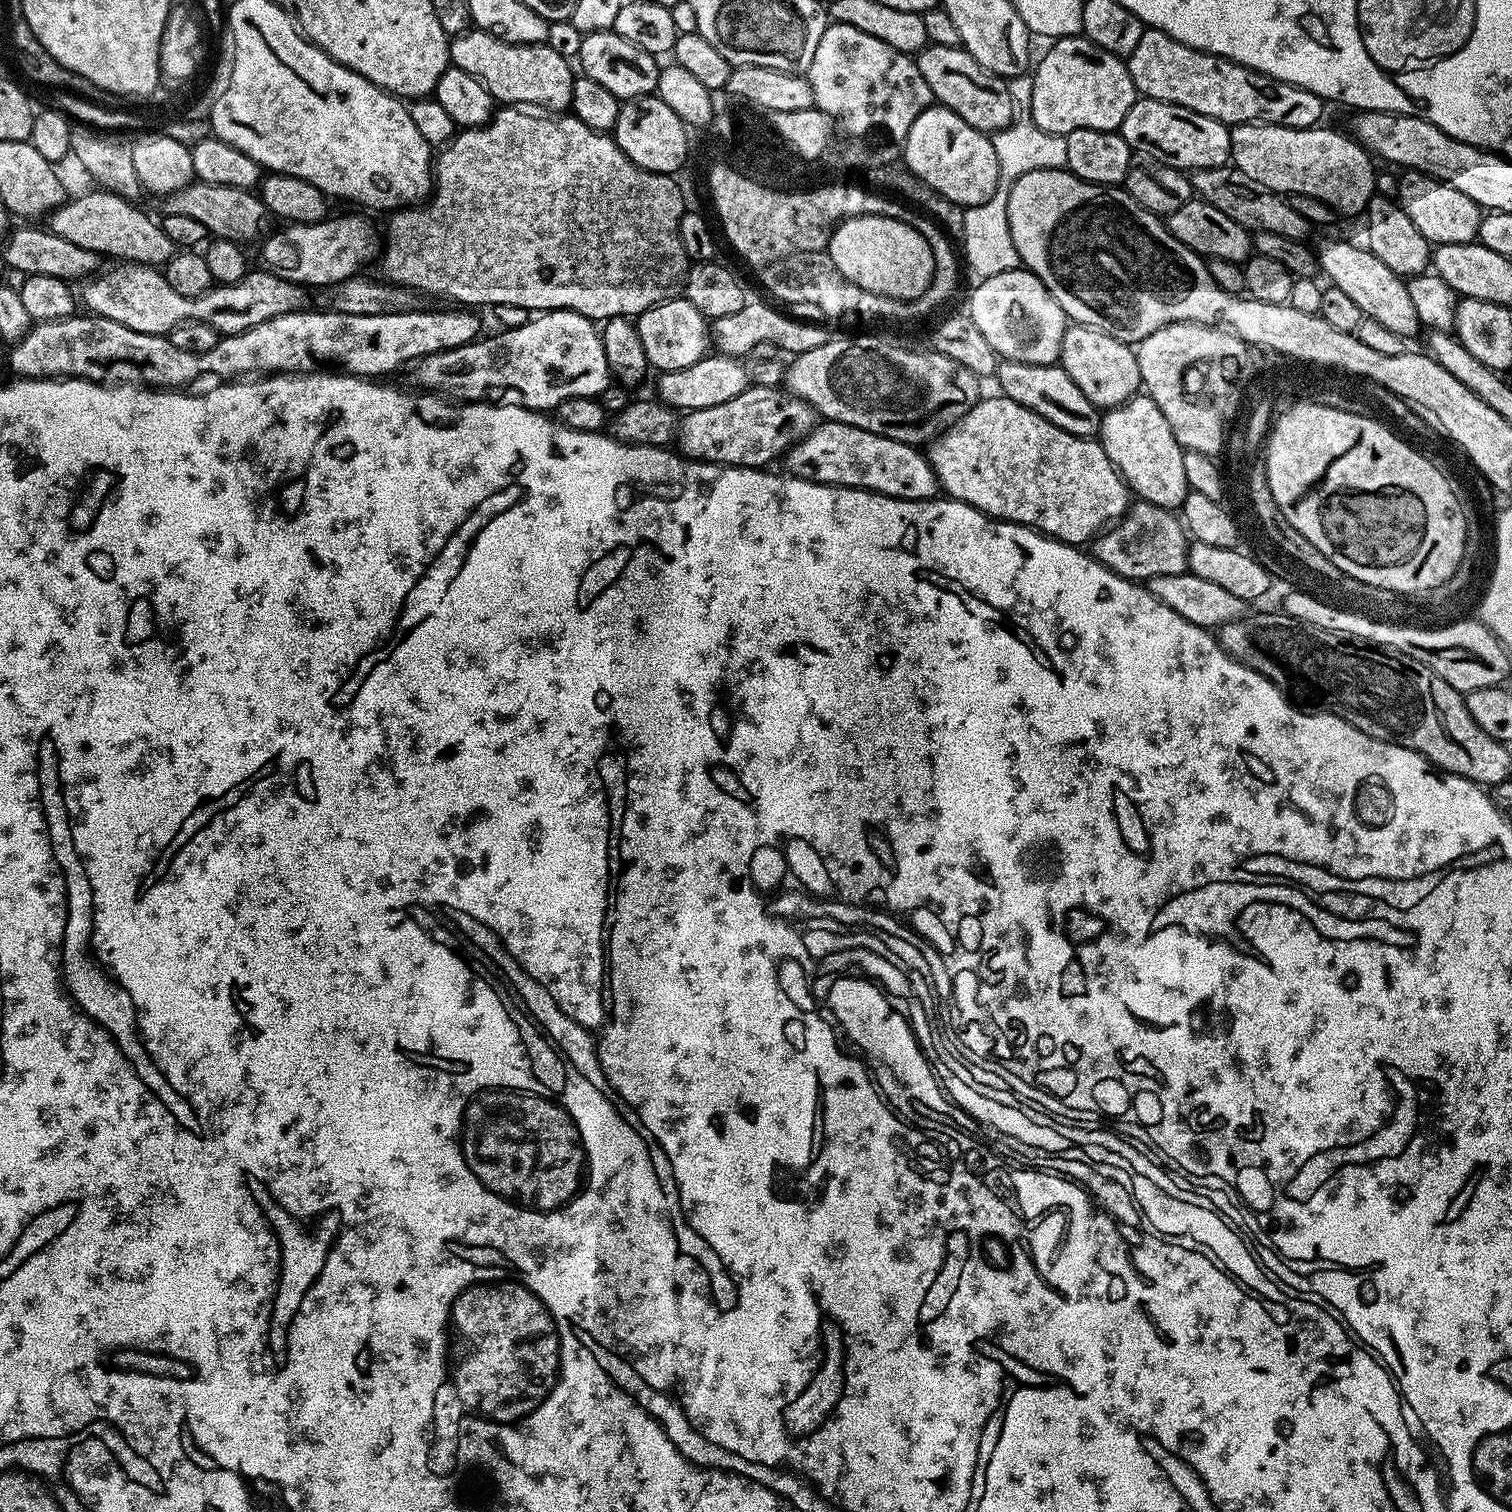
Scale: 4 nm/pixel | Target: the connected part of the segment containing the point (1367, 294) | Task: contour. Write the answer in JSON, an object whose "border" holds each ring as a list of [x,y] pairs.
{"border":[[[1332,240],[1329,244],[1324,244],[1318,248],[1318,268],[1321,273],[1325,272],[1329,276],[1331,287],[1343,290],[1354,303],[1357,304],[1358,310],[1364,312],[1365,317],[1374,322],[1382,322],[1394,334],[1405,338],[1411,338],[1416,331],[1421,331],[1422,325],[1418,318],[1418,310],[1414,310],[1414,302],[1410,302],[1410,290],[1407,283],[1390,266],[1382,263],[1373,252],[1368,251],[1367,247],[1351,244],[1348,240]]]}

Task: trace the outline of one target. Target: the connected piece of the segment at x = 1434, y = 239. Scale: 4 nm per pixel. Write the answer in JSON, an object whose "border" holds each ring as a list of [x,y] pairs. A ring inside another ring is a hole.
{"border":[[[1405,171],[1400,176],[1400,194],[1398,203],[1402,211],[1422,230],[1422,234],[1433,245],[1470,244],[1479,237],[1482,209],[1462,190],[1454,190],[1446,182],[1425,176],[1422,172]]]}

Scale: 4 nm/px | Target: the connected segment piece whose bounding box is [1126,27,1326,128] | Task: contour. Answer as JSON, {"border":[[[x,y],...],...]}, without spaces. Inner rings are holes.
{"border":[[[1145,27],[1142,38],[1138,38],[1138,46],[1134,46],[1132,53],[1126,57],[1126,63],[1128,65],[1130,78],[1134,82],[1137,93],[1139,93],[1141,97],[1149,96],[1150,98],[1161,100],[1162,102],[1170,102],[1171,104],[1177,104],[1178,106],[1186,106],[1186,110],[1194,110],[1198,114],[1206,114],[1210,118],[1220,120],[1222,123],[1229,126],[1235,126],[1237,124],[1277,124],[1283,128],[1315,128],[1321,123],[1321,121],[1323,121],[1320,119],[1324,116],[1324,108],[1326,108],[1326,104],[1325,101],[1320,99],[1318,94],[1314,94],[1310,90],[1299,88],[1293,84],[1287,84],[1281,80],[1275,80],[1274,77],[1266,75],[1265,72],[1255,72],[1252,68],[1242,66],[1233,60],[1227,60],[1225,56],[1215,56],[1209,52],[1199,52],[1196,48],[1191,48],[1182,42],[1178,42],[1174,38],[1170,38],[1170,34],[1166,34],[1157,28]]]}

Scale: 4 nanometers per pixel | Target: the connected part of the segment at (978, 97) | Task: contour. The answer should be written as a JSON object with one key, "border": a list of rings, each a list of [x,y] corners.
{"border":[[[929,44],[915,57],[926,86],[930,86],[933,97],[943,107],[954,110],[970,126],[985,134],[995,134],[1007,128],[1014,119],[1012,96],[1007,83],[990,70],[986,70],[963,47]]]}

